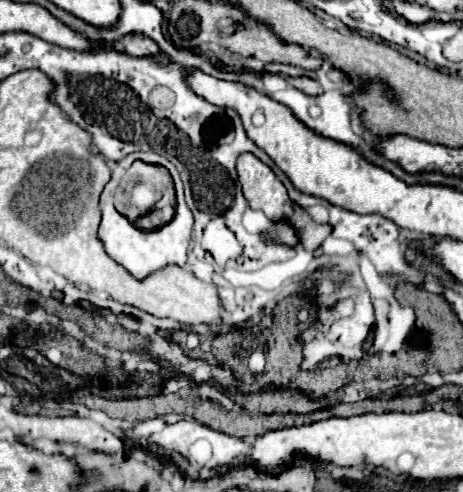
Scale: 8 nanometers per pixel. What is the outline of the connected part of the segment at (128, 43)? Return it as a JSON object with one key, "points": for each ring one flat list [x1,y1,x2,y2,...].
{"points":[[140,34,124,36,120,42,114,44,114,48,120,52,126,52,130,56,152,56,152,54,160,52,158,46,150,38,144,38]]}

